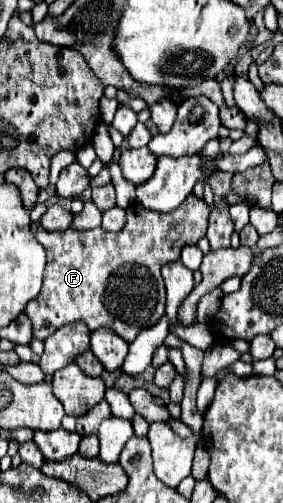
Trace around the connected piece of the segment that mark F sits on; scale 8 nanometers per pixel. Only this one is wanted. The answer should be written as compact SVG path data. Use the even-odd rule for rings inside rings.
M189 195L169 213L131 205L127 209L127 223L117 235L103 231L103 227L87 231L73 227L47 231L41 223L31 223L33 235L47 251L43 289L25 307L25 315L33 325L33 335L37 339L47 339L61 325L81 321L91 331L107 327L131 343L141 329L155 325L165 313L161 267L179 259L185 245L195 245L205 237L209 211L207 203L195 195Z

